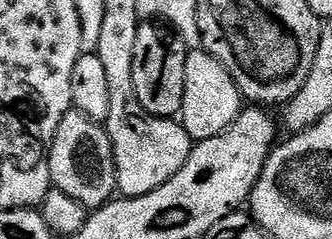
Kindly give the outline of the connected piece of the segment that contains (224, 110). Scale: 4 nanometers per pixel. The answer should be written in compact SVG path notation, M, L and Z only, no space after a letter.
M190 50L186 54L184 66L184 102L180 122L188 130L191 140L207 140L221 136L234 119L242 112L244 97L232 74L212 54L204 50Z

